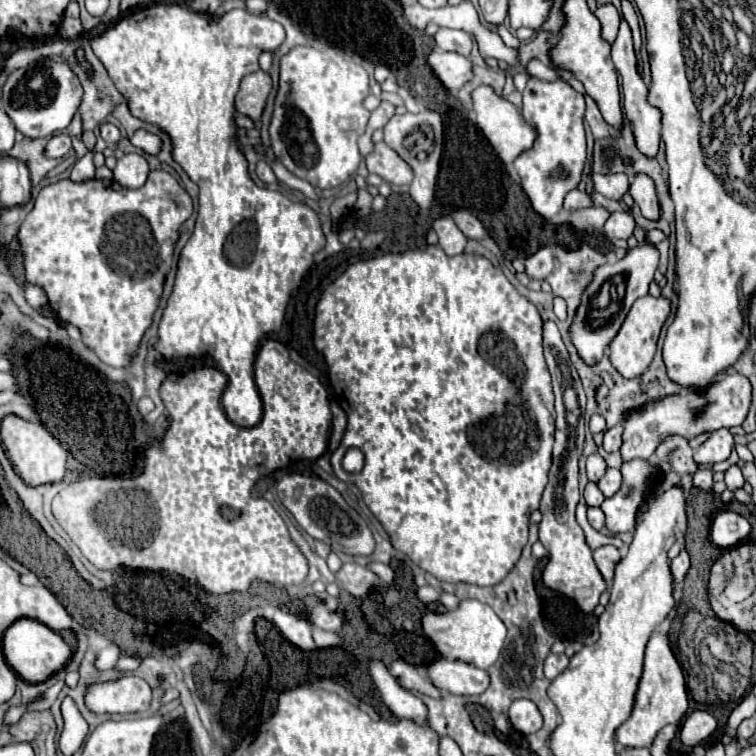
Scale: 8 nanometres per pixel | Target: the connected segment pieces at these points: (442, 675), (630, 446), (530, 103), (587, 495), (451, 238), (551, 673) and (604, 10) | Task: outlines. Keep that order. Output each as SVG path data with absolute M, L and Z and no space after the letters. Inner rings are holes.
M438 659L426 667L428 679L434 687L454 695L478 695L490 683L490 677L482 669L474 669L462 661Z
M724 373L712 379L712 385L704 391L688 388L678 395L666 395L660 399L646 401L638 409L624 413L622 433L622 459L650 459L656 447L670 435L700 435L716 429L740 426L750 408L750 381L740 373Z
M530 77L528 87L524 89L522 115L530 121L530 125L534 125L534 129L538 129L538 141L534 143L534 149L522 153L522 157L514 161L514 167L532 209L546 221L560 215L566 193L576 189L582 179L586 165L586 139L582 125L584 107L584 97L560 77L554 83L544 83Z
M588 483L586 489L584 489L584 499L586 499L588 505L596 505L596 507L598 507L598 505L604 501L604 495L602 495L602 491L598 489L596 483Z
M448 215L440 217L440 219L434 221L432 227L434 227L434 231L436 231L438 239L440 239L440 247L442 247L442 251L446 255L460 255L460 253L464 253L464 247L466 247L468 239L456 227L452 217L448 217Z
M550 653L548 657L546 657L546 661L544 661L544 675L552 681L554 677L558 677L558 673L562 673L564 669L566 669L566 665L568 665L568 657L562 653L562 655L554 655L554 653Z
M600 5L596 9L596 17L602 21L602 33L604 33L604 39L608 43L612 43L618 35L618 25L620 25L620 15L616 11L614 5Z

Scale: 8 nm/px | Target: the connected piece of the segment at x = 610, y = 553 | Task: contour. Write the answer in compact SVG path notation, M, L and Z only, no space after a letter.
M606 545L606 547L600 547L594 551L594 561L596 561L596 567L600 569L602 577L606 583L612 583L614 579L614 567L616 563L622 559L622 553L612 547L612 545Z

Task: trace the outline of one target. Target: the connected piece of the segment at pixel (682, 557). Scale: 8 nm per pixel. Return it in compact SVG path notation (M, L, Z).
M682 549L682 553L680 553L676 559L672 559L672 563L670 563L670 571L672 571L674 583L678 583L678 581L682 581L682 579L684 579L684 575L686 575L688 567L690 567L690 559L688 559L686 549Z

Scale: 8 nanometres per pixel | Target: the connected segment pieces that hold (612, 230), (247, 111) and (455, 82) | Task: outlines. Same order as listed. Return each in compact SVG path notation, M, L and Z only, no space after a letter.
M620 211L620 213L612 213L608 217L608 221L602 227L602 233L608 239L628 239L632 235L634 227L636 227L636 223L634 223L632 215L626 211Z
M254 71L242 79L240 91L234 101L234 109L252 121L258 121L262 115L262 109L266 105L266 97L272 89L270 75L264 71Z
M434 49L428 55L428 65L436 75L436 79L442 83L442 87L448 91L458 91L466 81L472 79L470 59L458 53L446 53Z

